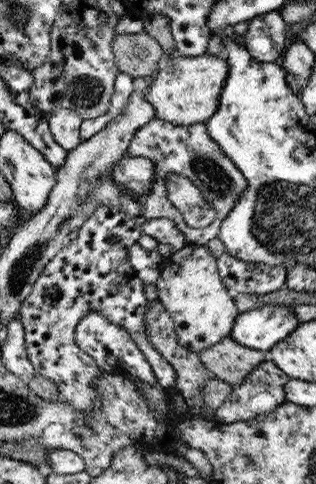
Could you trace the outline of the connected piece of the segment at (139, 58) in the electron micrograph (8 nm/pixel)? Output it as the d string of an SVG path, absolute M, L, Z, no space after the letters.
M145 31L116 34L111 46L120 73L133 78L154 76L165 60L158 39Z

